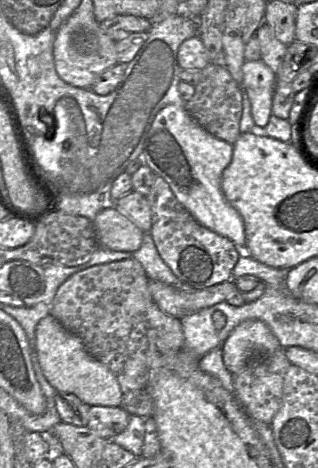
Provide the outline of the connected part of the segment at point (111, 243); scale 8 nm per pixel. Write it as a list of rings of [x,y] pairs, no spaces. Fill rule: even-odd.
[[[115,206],[101,210],[93,220],[93,225],[103,248],[135,252],[141,247],[144,232]]]

